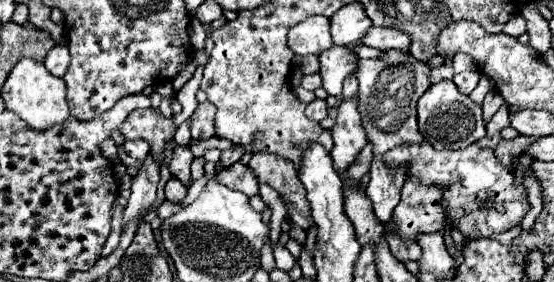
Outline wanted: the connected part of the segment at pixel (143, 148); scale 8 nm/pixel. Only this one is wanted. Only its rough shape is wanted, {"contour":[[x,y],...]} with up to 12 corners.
{"contour":[[146,140],[124,142],[124,150],[134,160],[144,160],[150,152]]}

